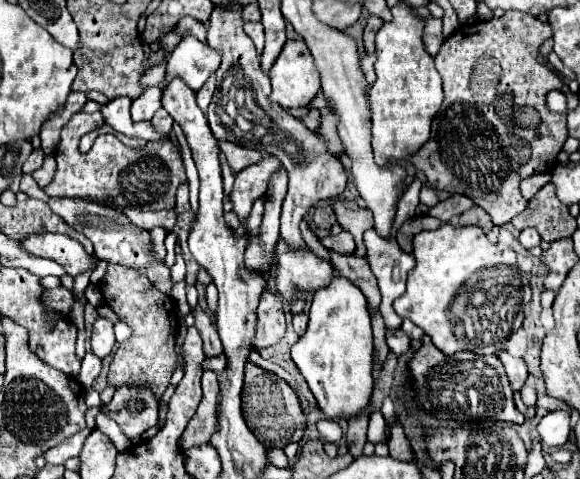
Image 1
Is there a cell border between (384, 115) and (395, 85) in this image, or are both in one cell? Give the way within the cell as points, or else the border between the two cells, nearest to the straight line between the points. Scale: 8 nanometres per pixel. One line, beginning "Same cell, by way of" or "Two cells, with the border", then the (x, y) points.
Same cell, by way of (386, 113), (384, 104)

